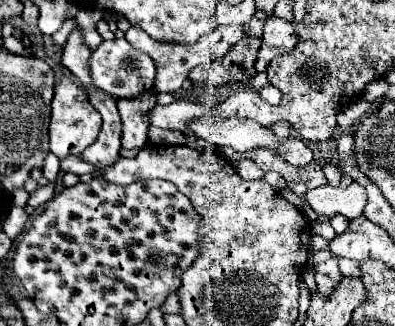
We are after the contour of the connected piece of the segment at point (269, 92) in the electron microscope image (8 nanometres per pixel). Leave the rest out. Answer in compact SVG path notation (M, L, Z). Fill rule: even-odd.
M265 85L265 87L259 91L259 95L261 95L263 101L267 101L267 103L271 103L271 105L279 105L279 101L281 101L281 91L279 91L277 87L273 87L273 85Z

